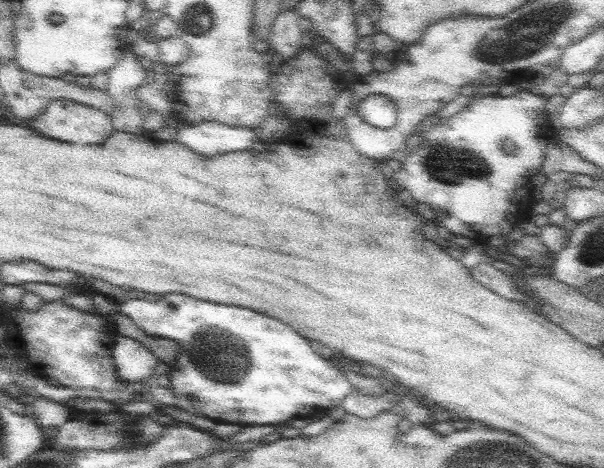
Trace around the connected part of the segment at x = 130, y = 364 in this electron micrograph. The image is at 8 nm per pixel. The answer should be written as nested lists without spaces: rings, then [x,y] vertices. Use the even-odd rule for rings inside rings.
[[[118,334],[113,342],[112,355],[119,378],[129,385],[152,378],[161,363],[143,343]]]

